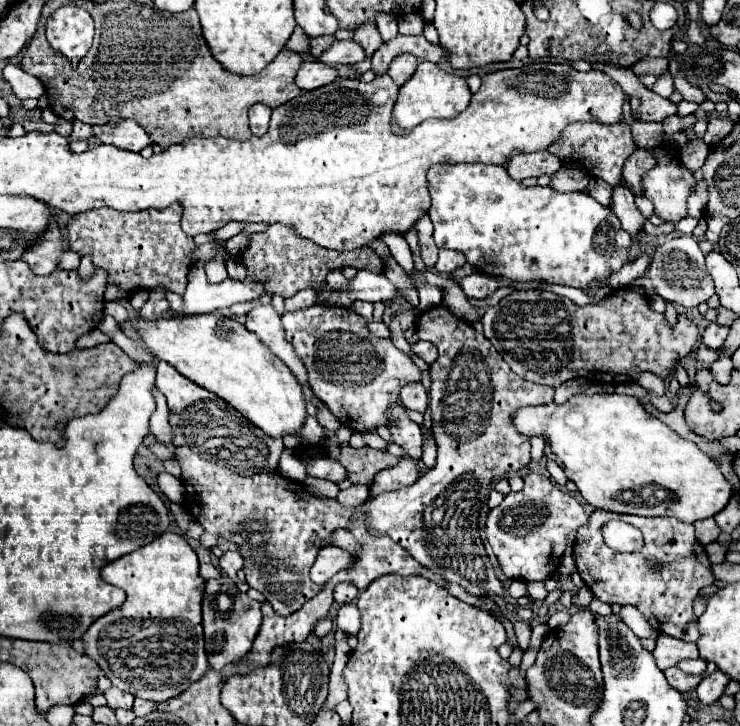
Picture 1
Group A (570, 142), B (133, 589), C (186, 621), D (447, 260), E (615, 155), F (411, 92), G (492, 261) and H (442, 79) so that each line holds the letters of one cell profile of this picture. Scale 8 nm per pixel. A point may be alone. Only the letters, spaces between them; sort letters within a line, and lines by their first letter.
A E
B C
D
F H
G

